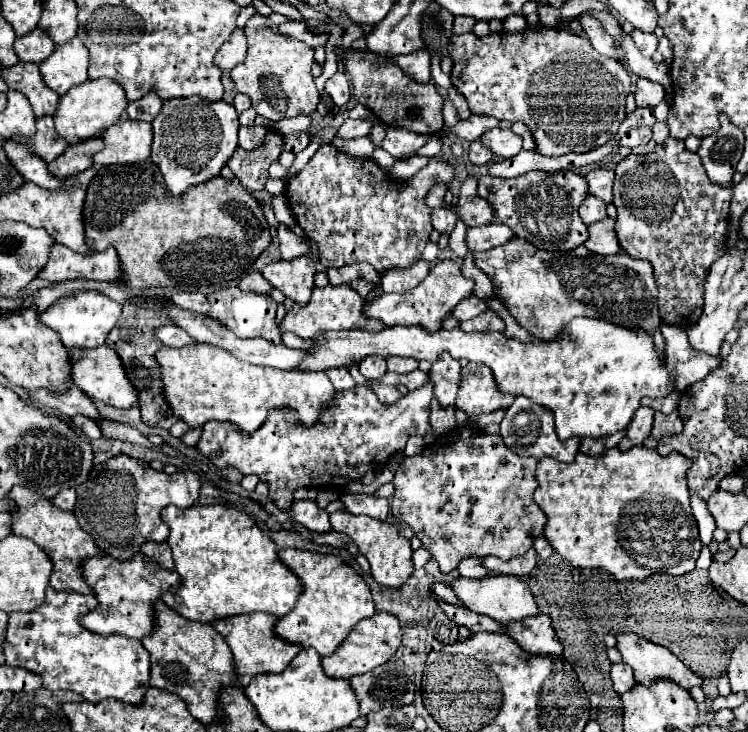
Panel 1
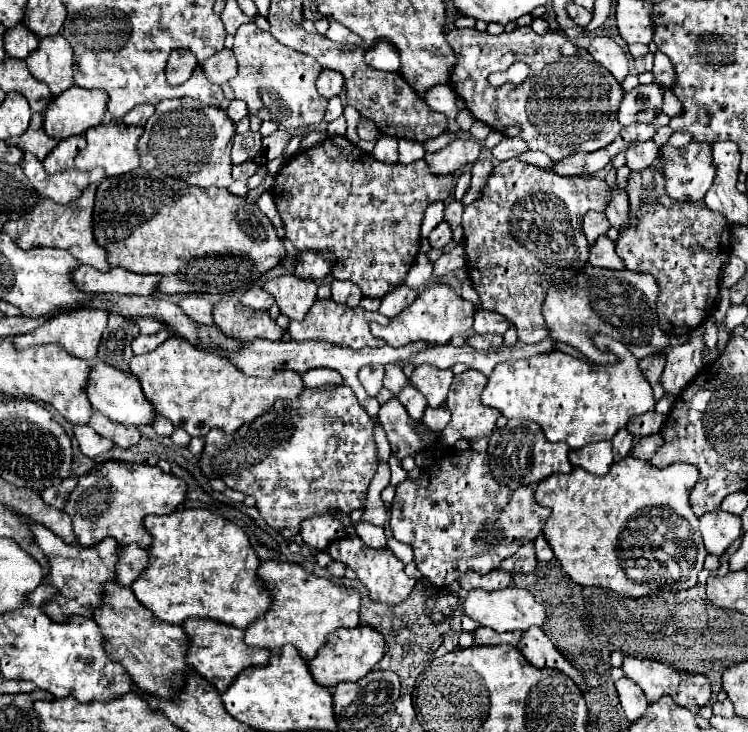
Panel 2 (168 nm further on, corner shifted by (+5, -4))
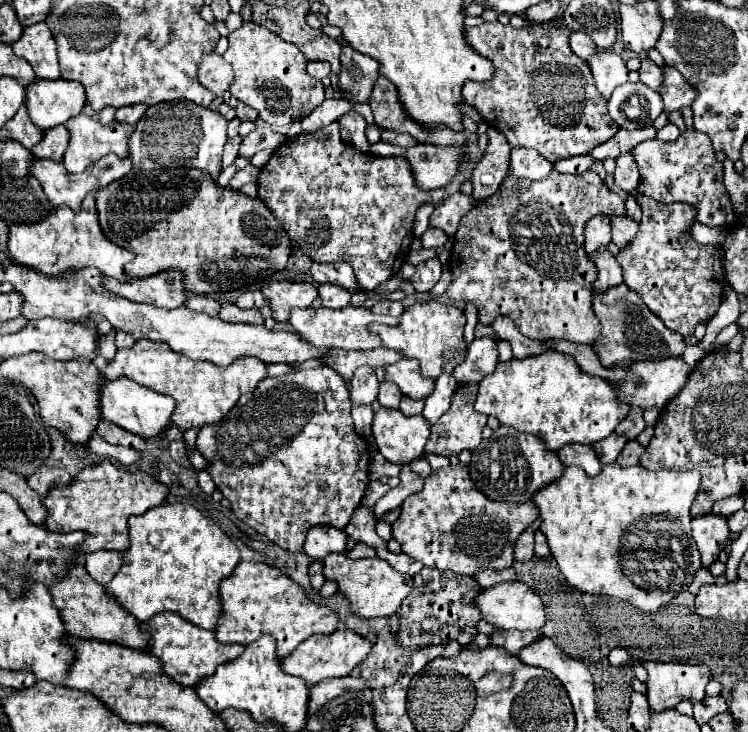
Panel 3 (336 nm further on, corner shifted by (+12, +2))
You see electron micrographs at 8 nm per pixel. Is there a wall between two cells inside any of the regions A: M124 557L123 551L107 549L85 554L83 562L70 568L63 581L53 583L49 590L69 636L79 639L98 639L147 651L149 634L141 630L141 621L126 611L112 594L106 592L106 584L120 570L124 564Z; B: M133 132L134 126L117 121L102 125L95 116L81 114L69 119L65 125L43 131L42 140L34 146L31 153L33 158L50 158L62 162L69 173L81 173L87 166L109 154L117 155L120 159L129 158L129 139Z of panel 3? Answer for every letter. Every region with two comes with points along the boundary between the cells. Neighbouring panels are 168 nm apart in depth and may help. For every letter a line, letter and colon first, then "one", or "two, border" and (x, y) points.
A: two, border (82, 563), (82, 566), (97, 582), (105, 585)
B: two, border (65, 125), (68, 132), (68, 142), (62, 155), (62, 161)

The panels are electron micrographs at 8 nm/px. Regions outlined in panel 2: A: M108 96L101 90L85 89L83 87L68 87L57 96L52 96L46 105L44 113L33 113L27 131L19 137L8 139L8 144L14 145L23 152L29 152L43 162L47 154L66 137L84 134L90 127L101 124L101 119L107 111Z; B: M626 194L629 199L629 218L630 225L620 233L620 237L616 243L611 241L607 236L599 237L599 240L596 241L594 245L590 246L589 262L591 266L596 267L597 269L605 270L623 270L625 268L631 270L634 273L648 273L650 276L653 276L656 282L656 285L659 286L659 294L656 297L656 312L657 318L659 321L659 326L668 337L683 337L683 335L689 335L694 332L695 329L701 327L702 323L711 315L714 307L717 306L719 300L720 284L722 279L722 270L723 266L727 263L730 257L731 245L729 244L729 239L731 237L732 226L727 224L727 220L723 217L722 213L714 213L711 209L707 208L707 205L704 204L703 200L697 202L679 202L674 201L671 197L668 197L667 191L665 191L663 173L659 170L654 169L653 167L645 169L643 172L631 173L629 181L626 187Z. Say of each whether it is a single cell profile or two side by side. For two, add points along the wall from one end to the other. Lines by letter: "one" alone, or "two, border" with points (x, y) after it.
A: two, border (43, 114), (42, 129), (58, 141)
B: two, border (616, 243), (615, 251), (626, 267)

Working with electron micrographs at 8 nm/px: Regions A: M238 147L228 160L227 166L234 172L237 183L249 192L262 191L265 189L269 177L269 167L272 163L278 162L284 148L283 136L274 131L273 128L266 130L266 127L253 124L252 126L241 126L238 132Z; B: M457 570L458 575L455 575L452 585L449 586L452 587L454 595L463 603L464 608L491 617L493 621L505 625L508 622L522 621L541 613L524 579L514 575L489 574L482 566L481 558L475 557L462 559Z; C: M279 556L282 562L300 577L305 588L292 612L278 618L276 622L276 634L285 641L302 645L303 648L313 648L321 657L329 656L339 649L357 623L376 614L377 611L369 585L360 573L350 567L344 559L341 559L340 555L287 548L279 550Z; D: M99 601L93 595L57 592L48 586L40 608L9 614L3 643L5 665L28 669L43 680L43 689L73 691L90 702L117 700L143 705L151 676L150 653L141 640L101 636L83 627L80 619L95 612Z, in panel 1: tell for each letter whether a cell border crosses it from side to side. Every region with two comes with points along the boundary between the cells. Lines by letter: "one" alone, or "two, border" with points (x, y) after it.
A: two, border (267, 130), (263, 141), (257, 147), (246, 150), (238, 146)
B: two, border (488, 574), (480, 578), (458, 575)
C: one
D: one

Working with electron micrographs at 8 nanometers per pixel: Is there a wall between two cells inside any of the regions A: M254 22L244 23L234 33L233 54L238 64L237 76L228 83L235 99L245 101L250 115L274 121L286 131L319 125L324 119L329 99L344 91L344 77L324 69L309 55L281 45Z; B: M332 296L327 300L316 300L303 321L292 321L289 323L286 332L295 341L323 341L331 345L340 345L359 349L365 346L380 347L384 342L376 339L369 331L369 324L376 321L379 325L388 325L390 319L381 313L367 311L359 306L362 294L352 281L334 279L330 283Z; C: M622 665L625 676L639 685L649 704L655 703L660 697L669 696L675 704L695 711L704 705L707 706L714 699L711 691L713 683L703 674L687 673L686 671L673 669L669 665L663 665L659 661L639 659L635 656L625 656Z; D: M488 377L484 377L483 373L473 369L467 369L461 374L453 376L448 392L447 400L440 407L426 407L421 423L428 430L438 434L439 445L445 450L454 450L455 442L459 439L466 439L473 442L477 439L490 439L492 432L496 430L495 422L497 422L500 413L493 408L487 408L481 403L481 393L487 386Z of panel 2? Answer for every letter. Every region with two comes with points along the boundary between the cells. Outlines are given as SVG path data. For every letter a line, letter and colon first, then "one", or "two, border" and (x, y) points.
A: two, border (323, 68), (318, 74), (315, 87), (323, 97), (328, 99)
B: two, border (330, 298), (350, 308), (355, 305), (358, 306)
C: one
D: two, border (445, 403), (451, 416), (439, 434)

